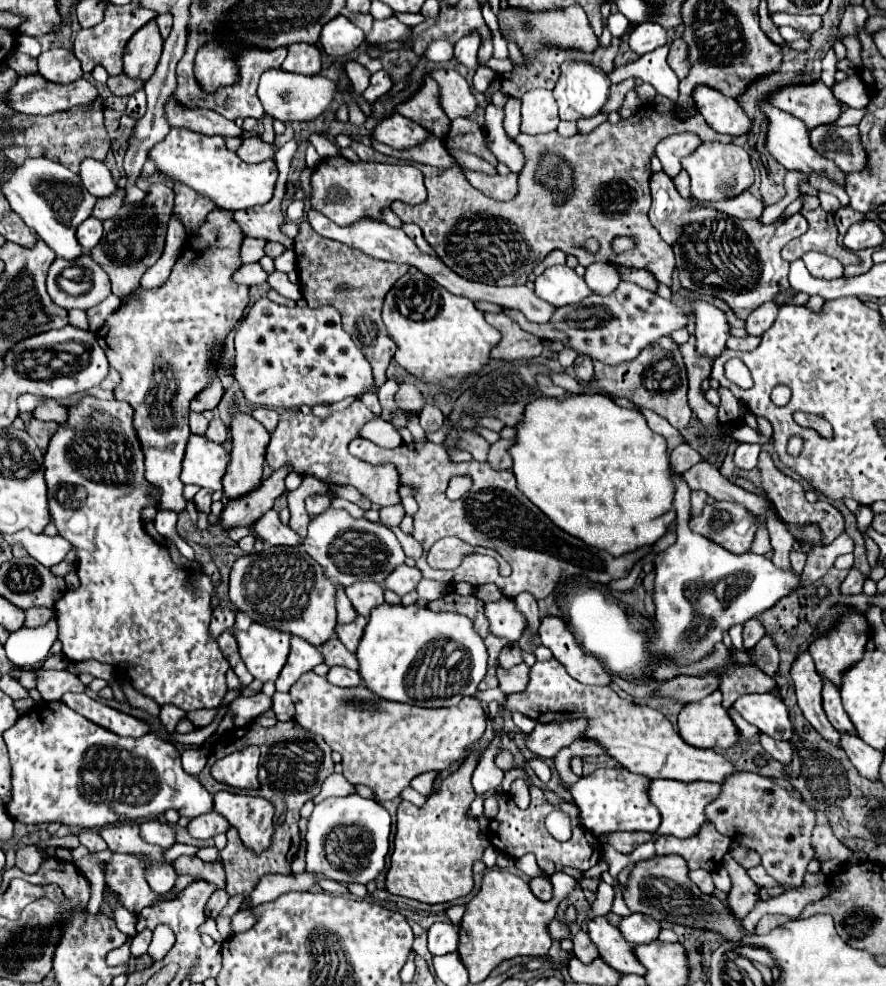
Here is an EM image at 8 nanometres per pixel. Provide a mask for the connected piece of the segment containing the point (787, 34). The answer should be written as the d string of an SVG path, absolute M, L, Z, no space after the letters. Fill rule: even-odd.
M779 27L779 33L785 41L797 41L797 39L807 39L811 41L811 35L805 33L805 31L799 31L799 29L793 29L793 27Z

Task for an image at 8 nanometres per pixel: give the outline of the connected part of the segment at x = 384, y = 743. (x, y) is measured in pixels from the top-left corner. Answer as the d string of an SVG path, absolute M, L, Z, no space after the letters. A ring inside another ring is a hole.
M313 671L303 673L297 679L297 683L293 683L291 699L295 703L297 723L305 731L313 735L321 735L333 751L339 751L343 757L341 761L343 777L353 785L363 783L371 787L375 793L375 801L379 803L399 797L399 793L411 783L413 777L425 771L449 769L453 763L463 759L467 749L481 739L485 725L487 725L485 711L475 697L463 697L459 705L443 707L443 709L397 705L393 701L381 701L381 697L373 697L373 693L365 689L365 685L343 689L343 687L331 685L325 677L319 677Z

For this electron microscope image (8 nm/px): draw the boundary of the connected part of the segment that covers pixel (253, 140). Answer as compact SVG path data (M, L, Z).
M249 135L243 139L241 147L237 149L237 155L243 159L243 161L249 161L249 163L261 163L265 159L273 159L275 153L277 153L277 145L275 143L267 143L261 139L261 135Z

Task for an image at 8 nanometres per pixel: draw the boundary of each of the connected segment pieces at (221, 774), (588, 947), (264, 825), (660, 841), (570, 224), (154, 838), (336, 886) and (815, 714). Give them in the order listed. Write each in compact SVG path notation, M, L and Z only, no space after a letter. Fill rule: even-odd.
M249 745L241 751L235 751L218 760L211 773L217 781L241 789L257 789L257 771L259 771L261 752L257 745Z
M579 931L579 933L573 937L573 953L575 953L577 959L581 959L581 961L585 961L585 963L589 963L589 961L593 961L595 957L599 957L597 947L591 943L591 939L589 939L589 935L587 935L585 931Z
M217 791L213 801L215 811L239 831L241 841L249 849L259 853L269 847L273 835L273 805L267 799Z
M705 821L699 833L687 839L679 839L673 835L661 835L655 839L657 855L681 855L689 869L707 869L713 871L719 861L725 857L729 849L729 837L721 835L713 823Z
M645 103L631 119L621 119L617 125L605 121L587 135L577 133L573 137L559 137L555 131L538 135L520 134L516 141L527 159L518 174L518 191L513 201L495 201L483 195L467 181L459 163L449 169L419 165L419 171L425 177L427 201L415 206L393 203L391 209L402 222L417 223L423 229L427 243L437 251L439 259L449 269L471 281L497 287L521 283L549 251L561 249L575 255L583 267L595 261L643 267L655 273L657 281L671 287L675 271L673 249L659 237L647 217L651 207L649 161L661 139L685 131L697 133L701 141L731 141L731 135L719 135L713 131L699 113L689 119L679 119L677 115L661 115L651 103ZM545 155L561 155L567 159L575 177L571 189L561 193L561 197L567 197L561 205L553 201L559 193L535 179ZM619 235L633 235L637 239L637 247L629 253L613 255L611 241ZM587 239L595 239L599 243L597 253L587 251Z
M143 821L139 823L139 831L141 831L141 839L153 845L159 845L163 849L167 849L167 845L175 843L175 831L171 825L163 823L163 821Z
M322 878L318 882L318 884L320 885L320 887L324 892L327 892L333 895L341 895L343 893L348 893L347 885L334 880Z
M801 651L797 659L791 665L791 679L795 685L797 703L805 715L805 719L829 741L835 741L839 745L839 733L829 725L829 719L825 717L825 711L821 709L821 679L813 665L813 659L809 651Z

